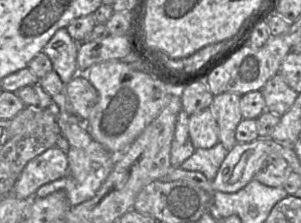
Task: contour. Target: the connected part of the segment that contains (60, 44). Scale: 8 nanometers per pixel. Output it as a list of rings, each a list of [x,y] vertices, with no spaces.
[[[60,28],[51,37],[42,49],[50,58],[53,71],[67,84],[76,74],[79,74],[77,66],[77,52],[79,43],[74,41],[66,28]]]

